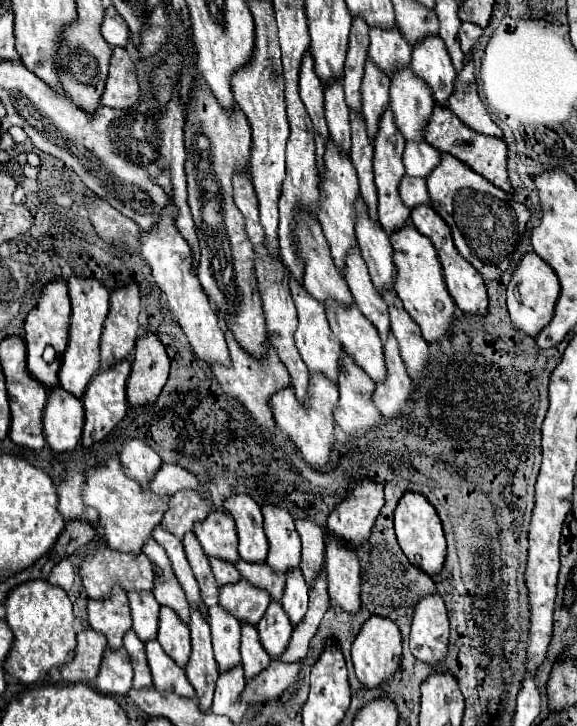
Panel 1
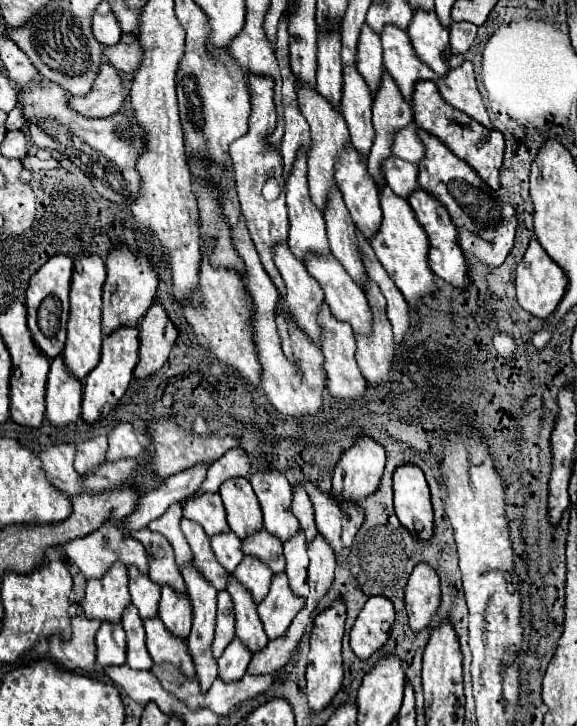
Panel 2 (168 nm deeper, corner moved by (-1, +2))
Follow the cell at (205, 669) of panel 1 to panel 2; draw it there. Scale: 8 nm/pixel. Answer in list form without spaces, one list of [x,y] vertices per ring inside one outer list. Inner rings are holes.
[[[191,566],[191,570],[181,570],[183,578],[185,578],[185,586],[187,586],[187,596],[191,600],[193,606],[193,628],[191,634],[187,638],[187,646],[197,670],[197,680],[203,692],[207,692],[211,688],[211,682],[215,682],[217,678],[217,660],[211,654],[211,642],[213,642],[213,634],[215,634],[215,598],[217,598],[217,590],[197,572],[195,566]]]

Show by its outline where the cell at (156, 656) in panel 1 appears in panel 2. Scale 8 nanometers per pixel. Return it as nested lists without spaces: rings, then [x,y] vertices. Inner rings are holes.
[[[159,618],[151,622],[143,622],[147,632],[147,650],[155,664],[173,664],[177,666],[187,678],[195,678],[195,668],[191,662],[191,654],[187,644],[173,634],[169,634]]]

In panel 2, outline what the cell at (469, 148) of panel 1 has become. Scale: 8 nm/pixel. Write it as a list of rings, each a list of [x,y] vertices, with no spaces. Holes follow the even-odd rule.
[[[429,80],[419,82],[419,86],[415,86],[413,118],[415,118],[417,128],[437,136],[449,150],[453,150],[461,160],[465,160],[493,190],[499,190],[499,184],[501,184],[499,170],[503,166],[503,150],[505,150],[505,140],[499,130],[487,130],[485,126],[469,118],[467,114],[449,106],[441,98],[435,82],[429,82]]]

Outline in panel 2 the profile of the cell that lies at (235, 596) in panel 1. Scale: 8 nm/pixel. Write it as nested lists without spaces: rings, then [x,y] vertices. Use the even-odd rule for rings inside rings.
[[[243,558],[233,572],[233,578],[251,592],[255,604],[261,604],[269,592],[273,574],[267,570],[267,566],[263,566],[263,562],[255,562],[255,558]]]

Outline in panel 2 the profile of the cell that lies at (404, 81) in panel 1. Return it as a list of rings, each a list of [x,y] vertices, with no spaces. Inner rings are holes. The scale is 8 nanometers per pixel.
[[[387,26],[381,34],[383,42],[383,60],[387,72],[397,82],[403,98],[407,104],[413,104],[413,92],[415,84],[421,80],[435,80],[435,74],[415,58],[415,52],[411,50],[411,40],[407,38],[405,30],[395,30],[395,26]]]

